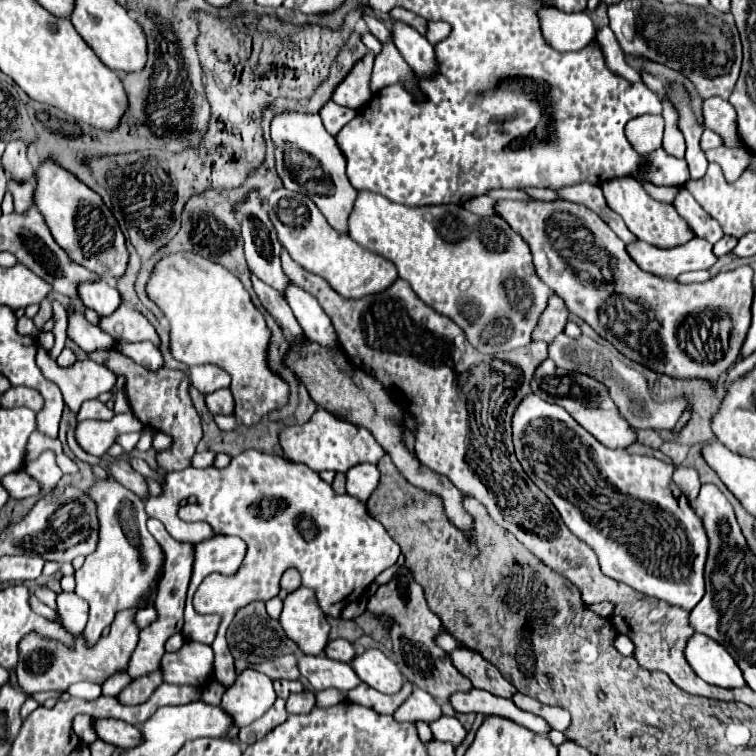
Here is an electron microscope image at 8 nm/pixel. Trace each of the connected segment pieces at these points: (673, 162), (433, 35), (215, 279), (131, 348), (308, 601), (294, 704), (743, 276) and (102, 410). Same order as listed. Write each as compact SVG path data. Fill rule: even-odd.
M655 150L647 154L645 176L657 186L683 186L689 180L689 168L685 160Z
M429 22L425 36L427 36L427 40L429 40L431 44L437 44L439 40L447 38L449 32L451 32L451 26L449 26L447 22Z
M175 252L163 256L155 268L151 278L147 280L147 296L151 302L155 302L171 326L171 338L169 348L175 360L195 366L195 364L219 364L231 374L231 394L235 398L235 416L245 424L251 426L261 420L261 416L269 414L271 410L279 410L287 404L289 398L289 386L269 370L267 366L267 344L269 344L269 330L265 326L263 314L253 306L249 292L243 288L243 284L237 280L235 274L231 274L221 264L207 260L203 256L197 256L193 252Z
M117 340L115 350L125 354L125 356L129 356L129 358L133 358L137 364L141 364L145 368L155 370L155 368L163 366L163 358L161 358L159 348L149 344L149 342L135 342L135 344L131 344L131 342L125 342L125 340Z
M299 588L285 598L281 612L281 626L299 650L307 656L321 656L329 642L329 622L323 610L315 604L309 588Z
M299 692L291 694L287 700L287 712L289 714L307 714L315 706L315 694L313 692Z
M561 198L553 202L497 200L495 212L527 242L537 276L565 300L569 312L585 320L605 340L613 342L613 346L627 358L641 362L655 372L667 372L675 378L707 380L715 380L721 372L735 364L751 324L753 270L749 266L721 272L701 284L681 284L677 280L665 280L651 272L643 272L631 260L617 234L583 204Z
M87 400L81 406L81 410L77 414L77 420L79 422L81 420L111 420L113 416L115 416L113 410L109 410L103 402L99 402L99 400Z

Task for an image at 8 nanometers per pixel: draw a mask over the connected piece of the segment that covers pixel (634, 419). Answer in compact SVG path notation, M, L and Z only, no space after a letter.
M563 332L549 344L549 358L559 366L559 368L565 368L565 370L571 370L571 372L579 372L579 374L587 374L595 380L599 380L611 400L615 402L619 414L629 422L629 426L639 432L639 430L671 430L675 426L675 422L679 420L681 412L687 408L687 394L681 394L677 398L671 398L671 400L665 400L665 402L655 402L651 398L651 392L649 392L649 386L647 386L647 380L641 372L629 368L627 364L623 364L607 346L601 346L597 344L595 340L591 340L589 336L581 334L579 338L569 338L565 336Z

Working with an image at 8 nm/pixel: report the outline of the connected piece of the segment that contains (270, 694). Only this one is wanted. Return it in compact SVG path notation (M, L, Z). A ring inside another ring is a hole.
M243 670L235 686L223 694L221 708L231 716L233 726L243 728L261 718L277 700L273 682L255 670Z

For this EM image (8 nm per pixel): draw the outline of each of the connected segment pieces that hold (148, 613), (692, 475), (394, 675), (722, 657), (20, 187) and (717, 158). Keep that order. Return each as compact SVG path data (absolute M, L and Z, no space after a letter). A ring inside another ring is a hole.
M143 608L139 612L135 612L133 616L133 622L139 626L139 628L147 628L151 622L155 622L155 608Z
M677 466L677 468L675 468L675 474L673 474L673 482L679 486L679 490L681 490L689 500L695 500L695 496L699 494L701 482L699 482L699 474L695 472L695 468Z
M365 650L363 654L357 654L351 666L365 684L383 694L395 694L405 684L405 678L395 662L389 660L381 650Z
M695 632L693 638L689 638L687 642L685 658L689 666L695 670L695 674L703 678L707 684L713 684L719 688L745 686L745 678L737 662L721 644L717 644L709 636Z
M29 180L29 184L11 184L9 182L9 192L15 198L15 212L22 214L33 206L35 186L33 186L31 180Z
M719 146L705 151L709 162L718 163L728 182L736 181L749 166L751 166L751 152L747 148L727 148Z

